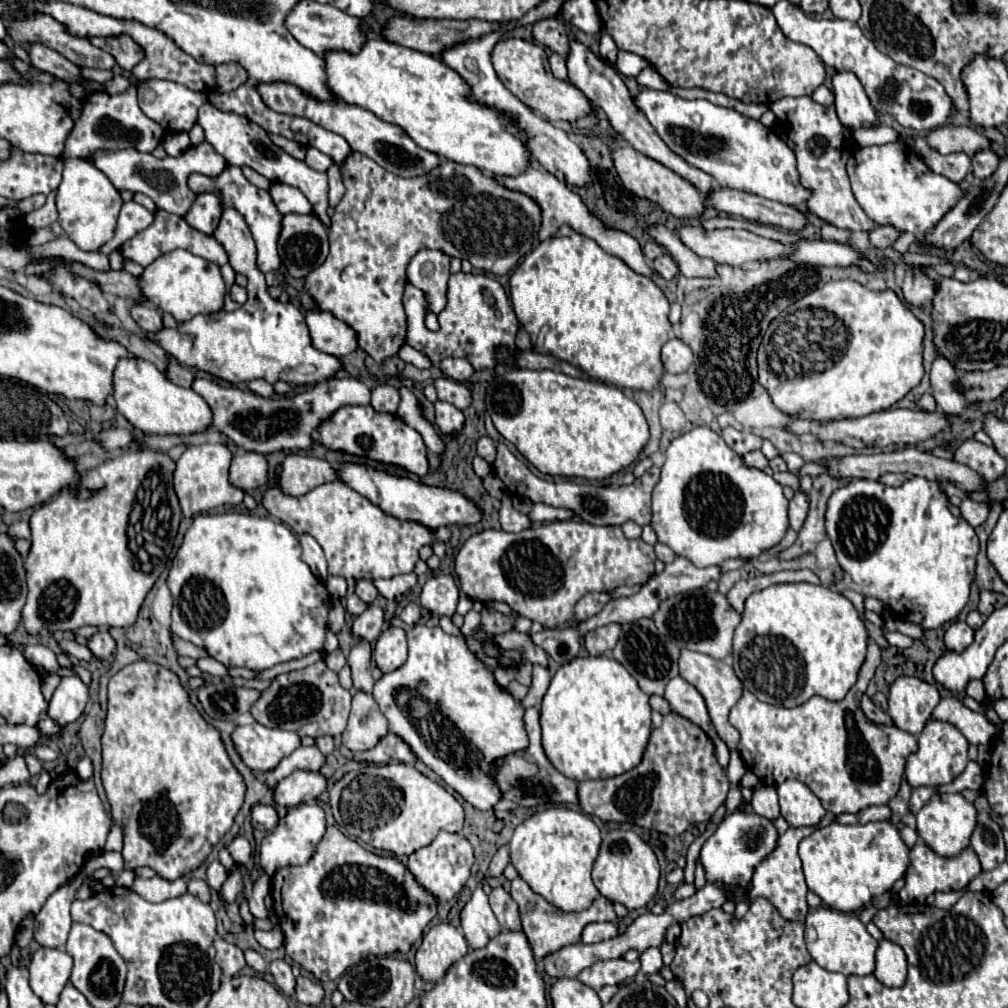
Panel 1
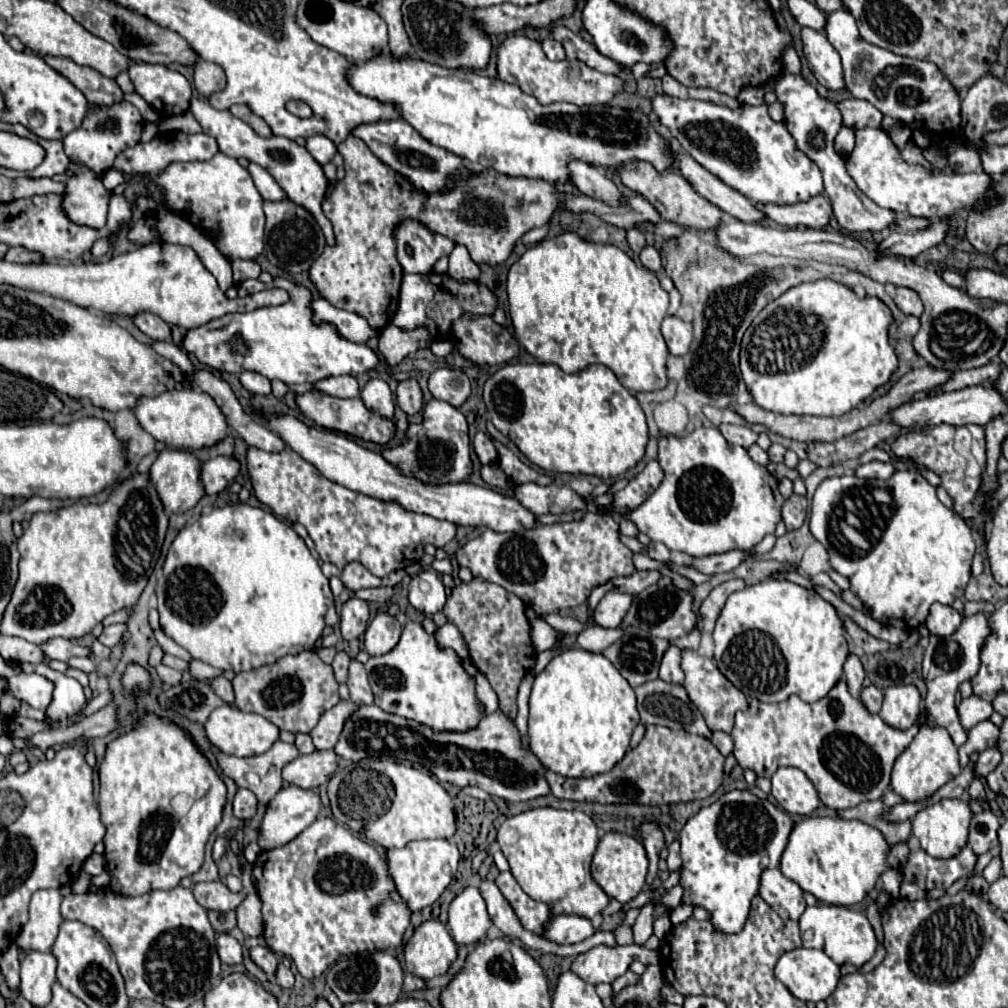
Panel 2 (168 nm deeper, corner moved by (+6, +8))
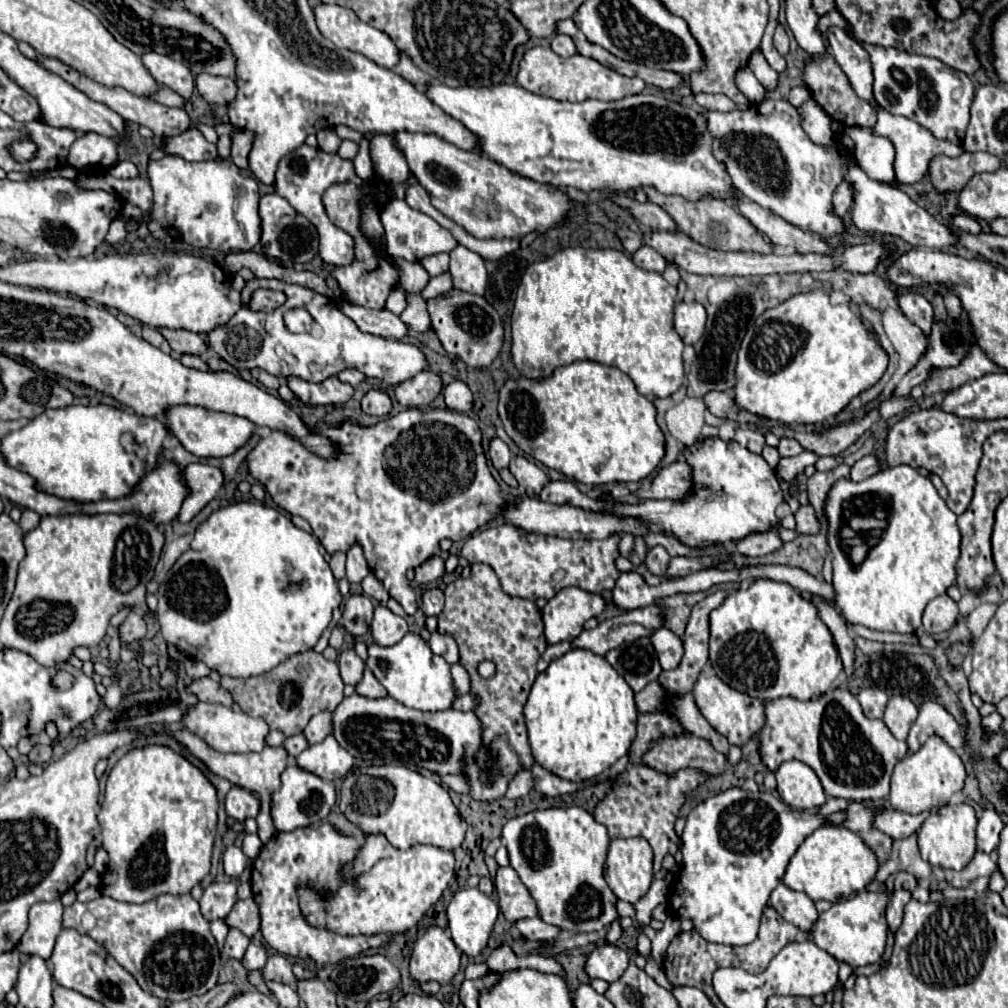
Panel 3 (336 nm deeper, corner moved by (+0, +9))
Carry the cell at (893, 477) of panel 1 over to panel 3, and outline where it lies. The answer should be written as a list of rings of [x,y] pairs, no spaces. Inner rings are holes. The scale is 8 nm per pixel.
[[[864,456],[862,460],[858,460],[852,468],[850,468],[850,480],[856,480],[856,482],[860,482],[860,480],[866,480],[866,478],[870,478],[872,474],[876,474],[880,470],[880,464],[878,464],[878,460],[876,460],[876,456]]]

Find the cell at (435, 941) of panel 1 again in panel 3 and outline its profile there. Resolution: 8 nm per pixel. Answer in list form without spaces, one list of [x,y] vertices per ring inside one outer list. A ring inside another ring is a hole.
[[[430,926],[412,948],[410,976],[420,984],[430,980],[436,980],[438,984],[448,984],[458,972],[458,968],[460,950],[448,938],[446,930]]]

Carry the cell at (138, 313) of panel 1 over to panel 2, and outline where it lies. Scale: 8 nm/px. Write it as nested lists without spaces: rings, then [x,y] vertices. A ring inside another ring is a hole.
[[[136,313],[134,317],[132,317],[132,321],[134,321],[134,325],[142,331],[142,333],[146,333],[148,337],[152,337],[152,339],[156,339],[156,341],[164,341],[168,335],[170,335],[170,327],[168,327],[168,323],[164,323],[158,315],[154,315],[154,313]]]

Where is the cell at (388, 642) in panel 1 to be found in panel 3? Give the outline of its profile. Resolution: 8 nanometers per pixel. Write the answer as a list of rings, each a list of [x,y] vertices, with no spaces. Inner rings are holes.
[[[378,606],[374,612],[374,620],[370,624],[372,636],[380,646],[392,646],[402,640],[402,636],[408,632],[408,624],[404,618],[396,616],[390,608]]]

